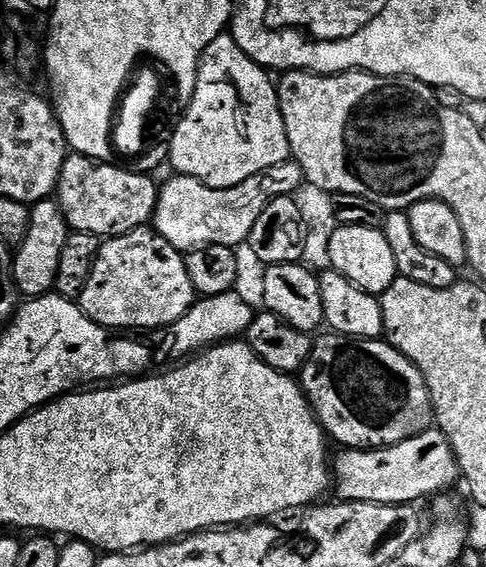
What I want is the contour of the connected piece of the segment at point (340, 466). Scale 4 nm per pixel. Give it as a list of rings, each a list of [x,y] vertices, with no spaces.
[[[436,428],[394,446],[372,450],[345,448],[340,453],[335,458],[335,494],[337,490],[336,497],[342,502],[407,506],[420,503],[420,498],[432,499],[459,482],[455,452],[444,432]]]

